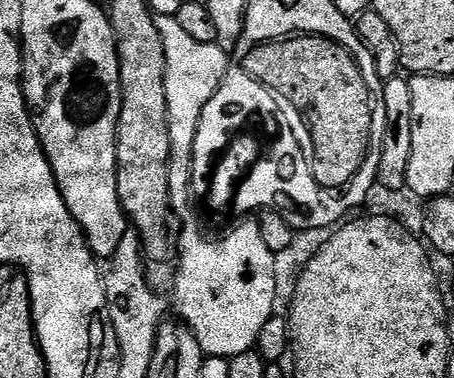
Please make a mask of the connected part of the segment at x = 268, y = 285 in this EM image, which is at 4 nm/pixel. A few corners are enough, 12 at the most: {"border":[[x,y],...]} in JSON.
{"border":[[175,17],[165,43],[175,305],[207,357],[256,348],[274,257],[258,220],[210,241],[191,192],[195,132],[229,71]]}

